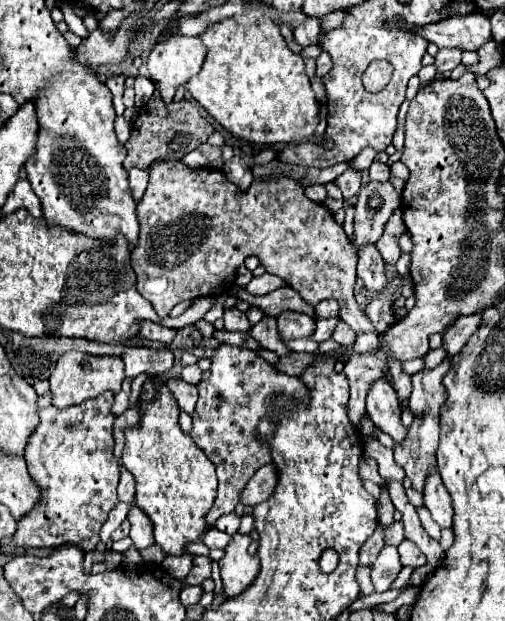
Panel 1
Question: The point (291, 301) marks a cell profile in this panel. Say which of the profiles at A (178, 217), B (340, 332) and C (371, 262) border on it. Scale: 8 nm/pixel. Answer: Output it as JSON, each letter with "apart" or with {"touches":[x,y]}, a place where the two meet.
{"A":{"touches":[300,294]},"B":"apart","C":"apart"}

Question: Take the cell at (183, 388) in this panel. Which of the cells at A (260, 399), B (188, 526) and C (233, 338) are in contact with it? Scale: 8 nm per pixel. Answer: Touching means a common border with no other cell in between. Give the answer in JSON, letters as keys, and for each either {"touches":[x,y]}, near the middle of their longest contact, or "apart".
{"A":{"touches":[196,400]},"B":{"touches":[170,393]},"C":"apart"}

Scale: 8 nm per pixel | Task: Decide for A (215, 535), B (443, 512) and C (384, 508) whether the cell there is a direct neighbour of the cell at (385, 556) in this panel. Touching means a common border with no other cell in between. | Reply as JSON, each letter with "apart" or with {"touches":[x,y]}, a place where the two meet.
{"A":"apart","B":"apart","C":"apart"}

